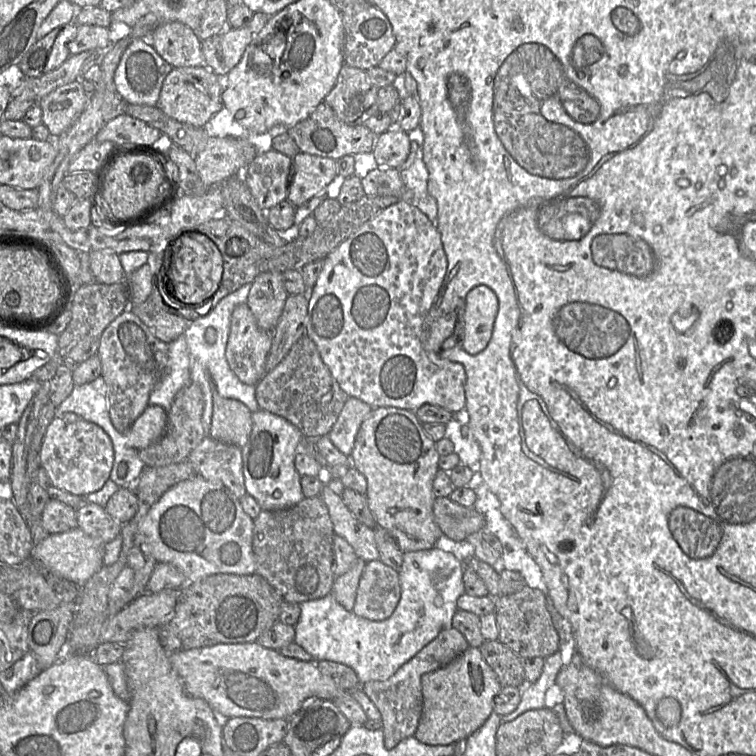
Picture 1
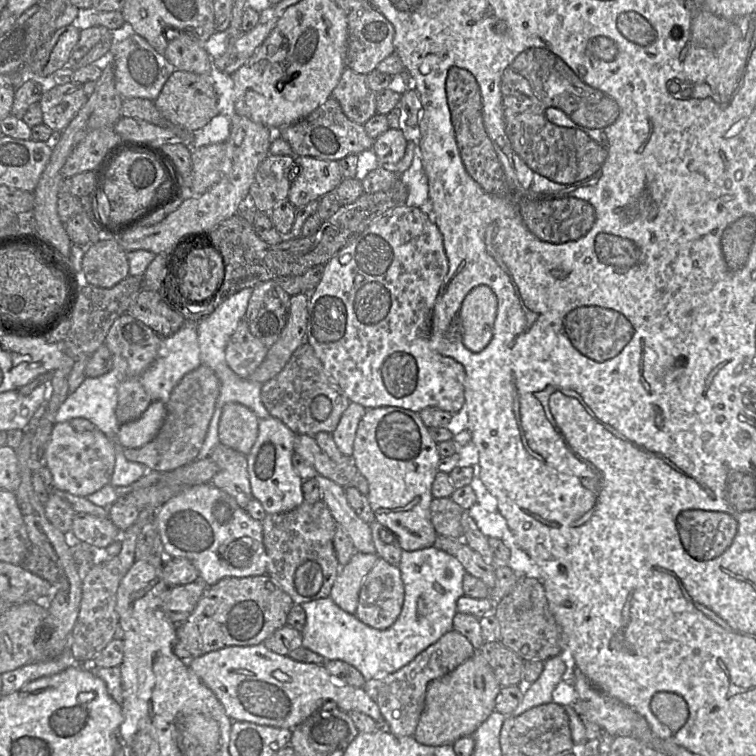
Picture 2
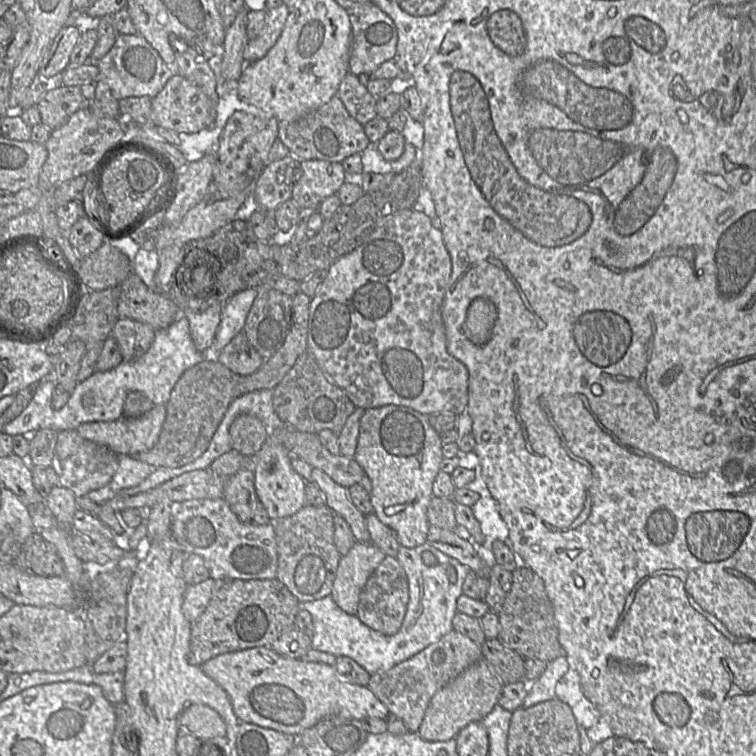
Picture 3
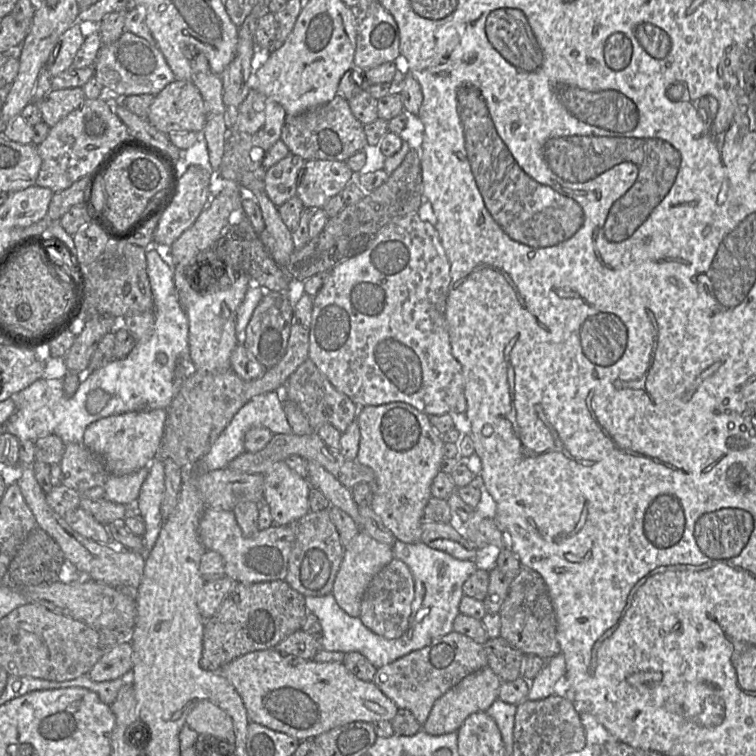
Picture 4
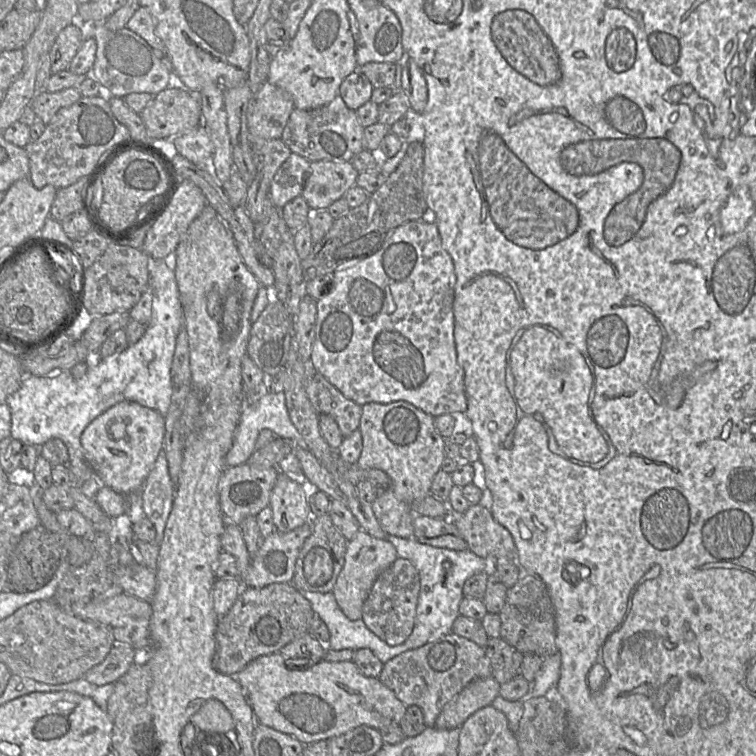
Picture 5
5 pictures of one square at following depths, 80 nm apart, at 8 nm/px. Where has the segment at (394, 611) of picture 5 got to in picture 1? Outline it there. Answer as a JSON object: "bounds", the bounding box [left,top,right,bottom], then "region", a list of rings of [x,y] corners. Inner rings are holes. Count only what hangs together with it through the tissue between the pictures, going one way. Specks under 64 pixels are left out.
{"bounds":[352,559,400,621],"region":[[[380,559],[373,560],[364,567],[352,612],[371,621],[383,621],[392,615],[400,597],[398,571]]]}

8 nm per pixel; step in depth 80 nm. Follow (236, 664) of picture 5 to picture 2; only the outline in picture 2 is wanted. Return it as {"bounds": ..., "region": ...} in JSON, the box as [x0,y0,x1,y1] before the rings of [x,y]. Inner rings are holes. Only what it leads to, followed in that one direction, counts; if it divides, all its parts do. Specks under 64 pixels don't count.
{"bounds":[174,574,293,665],"region":[[[267,574],[223,578],[208,586],[189,617],[177,624],[174,653],[189,665],[199,656],[228,646],[252,646],[263,643],[276,630],[287,625],[287,615],[293,605],[291,597]]]}

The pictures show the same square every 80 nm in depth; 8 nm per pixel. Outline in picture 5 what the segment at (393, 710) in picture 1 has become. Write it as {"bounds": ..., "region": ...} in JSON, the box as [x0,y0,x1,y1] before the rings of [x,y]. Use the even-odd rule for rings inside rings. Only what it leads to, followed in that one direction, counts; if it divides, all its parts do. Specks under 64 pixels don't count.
{"bounds":[378,632,491,727],"region":[[[452,632],[393,657],[384,664],[378,678],[407,707],[420,707],[425,726],[434,727],[438,715],[447,703],[472,681],[491,675],[491,663],[484,647]]]}

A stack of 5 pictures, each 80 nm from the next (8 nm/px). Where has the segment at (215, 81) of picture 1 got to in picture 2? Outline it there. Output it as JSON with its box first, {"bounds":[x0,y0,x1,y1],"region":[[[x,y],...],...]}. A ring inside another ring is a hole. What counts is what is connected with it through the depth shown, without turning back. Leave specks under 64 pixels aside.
{"bounds":[154,70,217,132],"region":[[[175,70],[154,101],[158,111],[173,124],[193,132],[204,127],[217,115],[217,95],[210,76]]]}

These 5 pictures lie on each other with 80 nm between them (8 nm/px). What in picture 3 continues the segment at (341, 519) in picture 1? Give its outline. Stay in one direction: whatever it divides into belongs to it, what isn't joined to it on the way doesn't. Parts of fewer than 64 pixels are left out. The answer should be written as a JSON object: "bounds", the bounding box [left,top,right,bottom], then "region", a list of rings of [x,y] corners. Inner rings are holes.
{"bounds":[311,468,371,543],"region":[[[318,468],[312,469],[311,481],[322,491],[325,505],[348,523],[356,542],[370,543],[371,538],[365,522],[366,516],[351,501],[348,488],[339,485]]]}

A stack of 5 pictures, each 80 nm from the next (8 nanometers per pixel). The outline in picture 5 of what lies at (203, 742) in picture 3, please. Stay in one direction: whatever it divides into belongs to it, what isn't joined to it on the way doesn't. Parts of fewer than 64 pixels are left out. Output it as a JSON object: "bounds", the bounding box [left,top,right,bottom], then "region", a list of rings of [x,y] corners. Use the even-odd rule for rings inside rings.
{"bounds":[190,700,238,749],"region":[[[207,700],[203,706],[191,716],[190,723],[203,733],[215,732],[225,734],[238,749],[238,741],[234,732],[234,722],[226,707],[218,700]]]}

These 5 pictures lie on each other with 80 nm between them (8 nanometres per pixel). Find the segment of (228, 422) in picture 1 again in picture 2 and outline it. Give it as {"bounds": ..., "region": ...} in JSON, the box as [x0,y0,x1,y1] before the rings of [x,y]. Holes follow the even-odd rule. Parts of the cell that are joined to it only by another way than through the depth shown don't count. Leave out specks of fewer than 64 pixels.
{"bounds":[218,403,259,455],"region":[[[227,403],[218,426],[220,444],[247,455],[257,439],[258,425],[259,418],[252,410],[240,403]]]}

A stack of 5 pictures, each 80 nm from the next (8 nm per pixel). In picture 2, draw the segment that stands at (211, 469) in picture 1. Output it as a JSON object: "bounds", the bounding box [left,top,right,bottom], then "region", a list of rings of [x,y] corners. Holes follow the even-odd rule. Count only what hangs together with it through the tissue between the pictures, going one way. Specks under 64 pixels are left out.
{"bounds":[209,444,253,509],"region":[[[219,444],[209,457],[218,467],[210,483],[234,497],[238,505],[245,509],[253,498],[246,455]]]}

